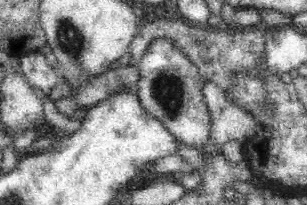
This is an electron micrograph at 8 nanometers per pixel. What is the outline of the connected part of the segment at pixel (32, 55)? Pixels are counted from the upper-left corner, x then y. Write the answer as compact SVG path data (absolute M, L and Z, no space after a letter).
M40 50L24 53L18 59L20 63L20 71L26 76L25 80L30 84L30 86L38 88L38 90L43 93L51 93L57 84L57 73L55 72L55 69L48 64L48 61L45 56L41 54Z

